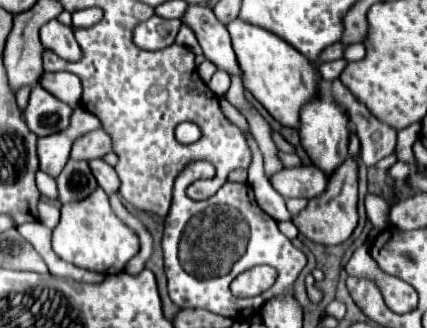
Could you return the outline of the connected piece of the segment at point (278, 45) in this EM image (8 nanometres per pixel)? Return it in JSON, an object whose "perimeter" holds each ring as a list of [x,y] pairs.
{"perimeter":[[[240,19],[228,25],[228,33],[232,37],[232,49],[236,53],[236,61],[242,71],[242,85],[248,89],[256,101],[284,127],[298,129],[300,127],[300,109],[314,101],[314,97],[322,91],[322,77],[314,63],[310,63],[302,53],[298,53],[292,45],[282,41],[270,31],[264,31],[256,25],[244,23]]]}

